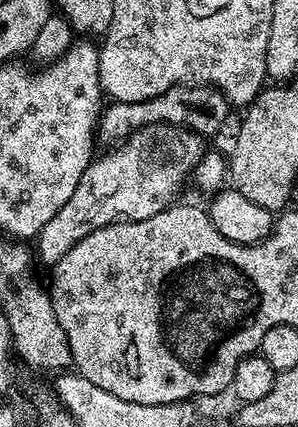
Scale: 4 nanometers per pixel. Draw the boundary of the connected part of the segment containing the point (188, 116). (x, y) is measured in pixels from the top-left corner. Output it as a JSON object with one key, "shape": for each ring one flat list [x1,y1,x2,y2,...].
{"shape":[[176,84,153,100,143,100,133,104,109,103,101,111,98,125,99,139,104,139,108,146,115,146,128,139,129,134,147,124,174,124,187,131,196,133,201,138,209,138,224,124,230,105,219,88,210,84]]}

